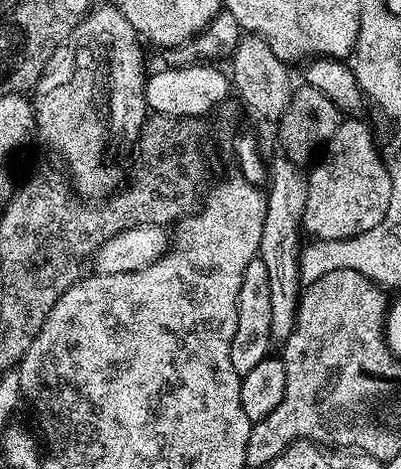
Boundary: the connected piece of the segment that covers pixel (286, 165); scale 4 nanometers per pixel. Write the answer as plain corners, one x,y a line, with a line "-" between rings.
276,155
269,161
269,184
265,189
267,206
265,223
261,227
261,243
258,257
265,263
269,274
269,300
273,307
271,341
282,343
293,331
295,316
299,310
301,282
299,279
299,250
301,226
307,198
307,173
304,166
293,163
288,157

